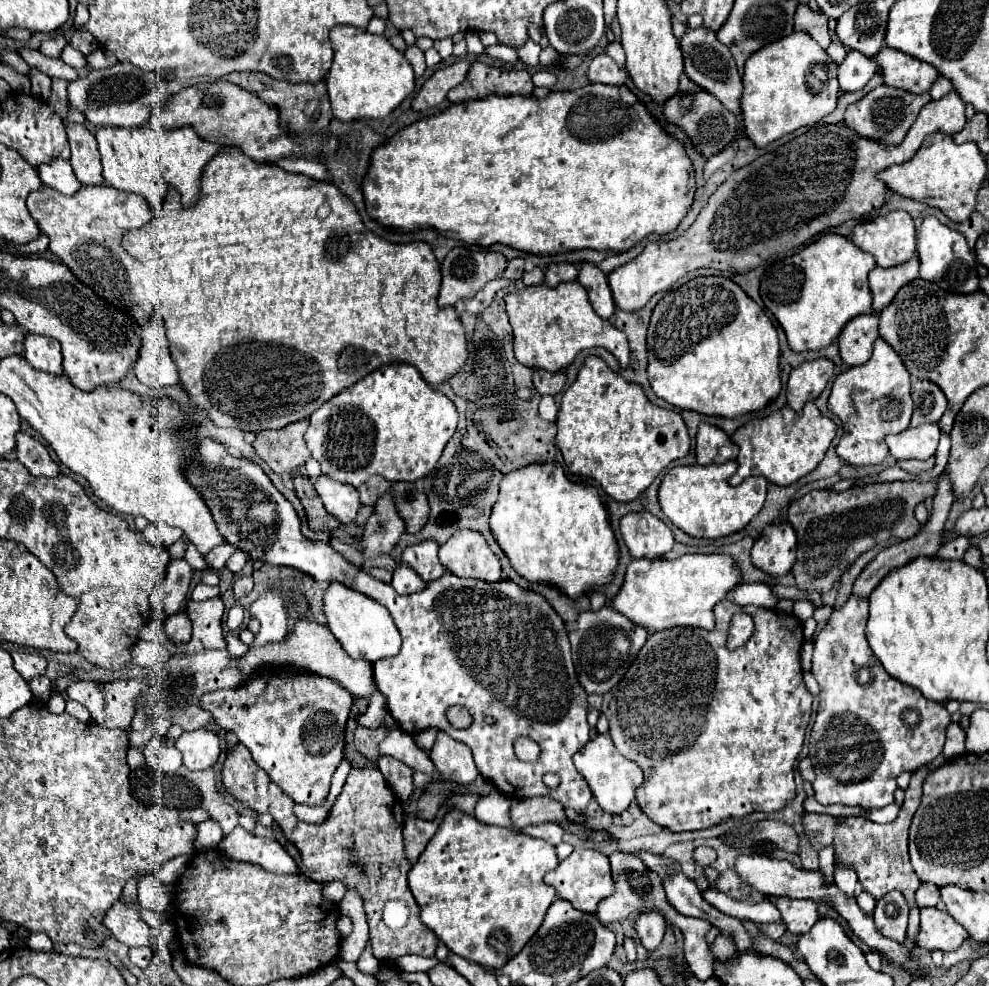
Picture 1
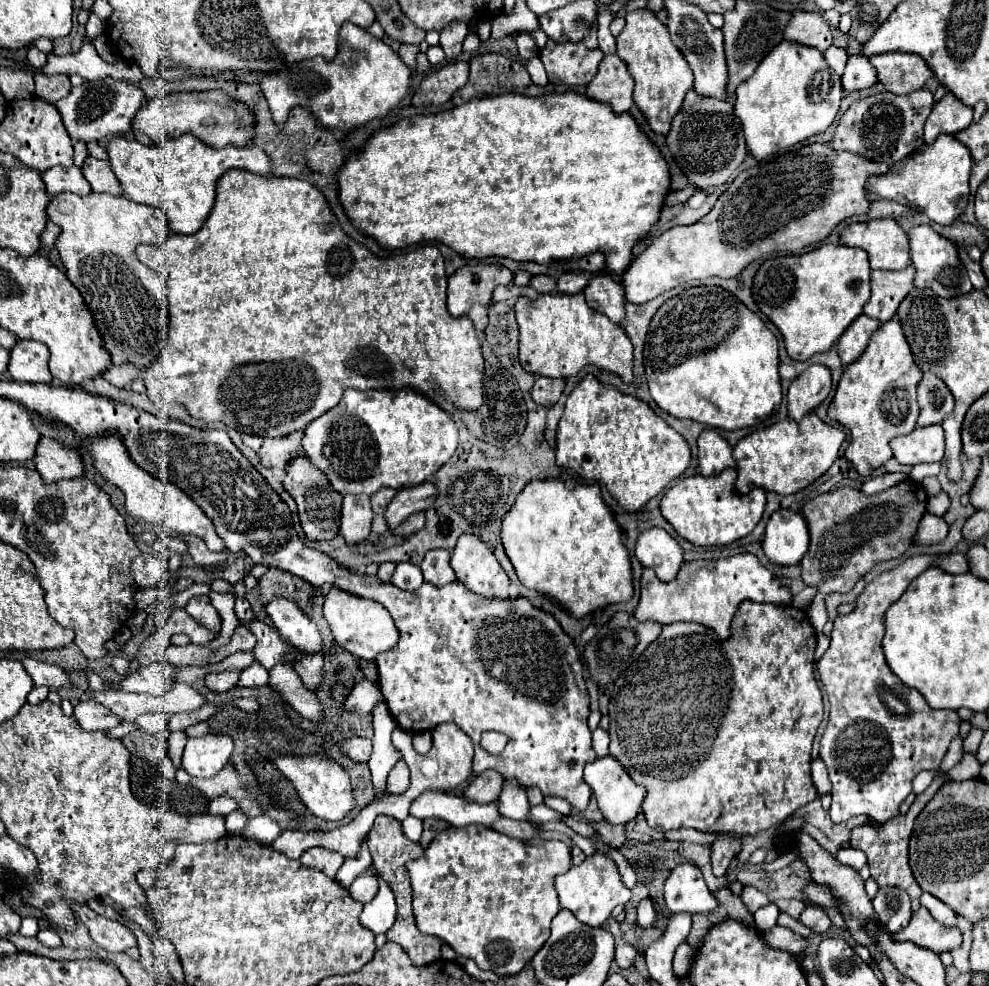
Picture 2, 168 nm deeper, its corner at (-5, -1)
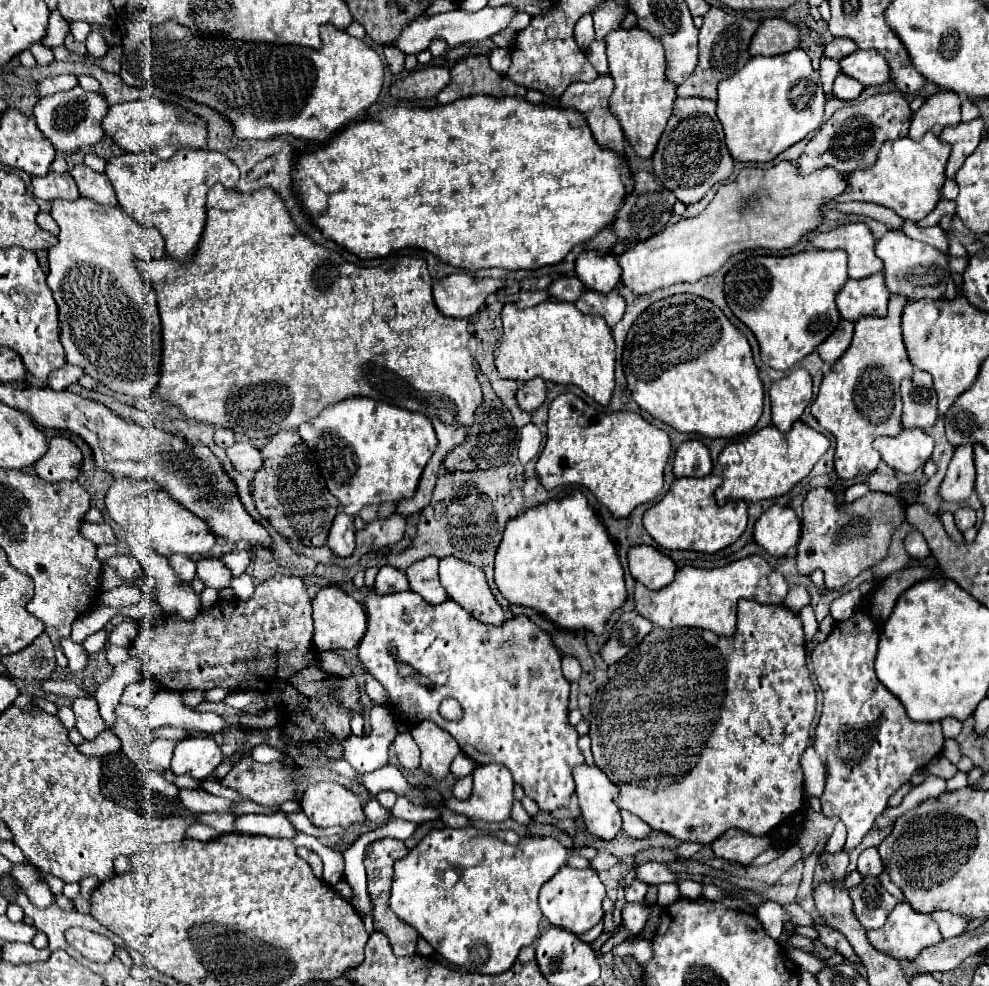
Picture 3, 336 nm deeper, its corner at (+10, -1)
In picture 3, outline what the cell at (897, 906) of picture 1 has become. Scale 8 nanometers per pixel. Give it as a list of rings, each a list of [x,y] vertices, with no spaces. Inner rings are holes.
[[[864,877],[860,885],[850,889],[850,897],[854,901],[854,911],[866,929],[880,929],[898,903],[882,887],[878,877]]]

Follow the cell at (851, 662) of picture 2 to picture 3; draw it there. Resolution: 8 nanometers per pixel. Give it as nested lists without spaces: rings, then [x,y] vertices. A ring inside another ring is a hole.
[[[868,605],[860,607],[850,619],[834,625],[832,633],[826,641],[818,643],[812,649],[812,665],[816,681],[824,693],[824,707],[820,715],[820,723],[814,731],[814,751],[826,765],[826,787],[820,797],[824,817],[838,817],[848,827],[848,839],[844,851],[850,853],[862,837],[874,825],[874,819],[886,809],[886,801],[894,795],[904,783],[910,781],[910,775],[916,769],[928,765],[928,761],[942,751],[944,735],[940,721],[932,723],[916,723],[910,721],[904,705],[896,699],[888,689],[876,679],[874,673],[874,657],[878,645],[878,627],[870,617]]]

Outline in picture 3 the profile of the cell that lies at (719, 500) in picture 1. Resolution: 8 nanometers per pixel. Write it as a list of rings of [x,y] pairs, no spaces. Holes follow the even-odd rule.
[[[718,475],[702,479],[674,479],[670,491],[644,513],[644,527],[652,539],[664,549],[690,549],[716,553],[734,543],[746,529],[748,503],[736,499],[720,507],[714,499],[716,487],[722,483]]]

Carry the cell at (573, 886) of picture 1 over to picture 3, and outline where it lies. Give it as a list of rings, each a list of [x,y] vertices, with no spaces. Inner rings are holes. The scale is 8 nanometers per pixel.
[[[562,867],[544,887],[540,889],[540,909],[544,917],[556,925],[572,931],[574,935],[582,935],[592,929],[604,915],[602,901],[606,897],[606,889],[594,869],[570,869]]]

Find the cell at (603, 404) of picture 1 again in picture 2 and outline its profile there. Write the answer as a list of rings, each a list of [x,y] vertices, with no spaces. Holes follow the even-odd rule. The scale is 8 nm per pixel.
[[[587,375],[569,395],[565,411],[559,419],[557,429],[557,465],[573,469],[579,477],[587,481],[599,481],[607,487],[613,499],[627,511],[639,511],[649,499],[659,495],[671,481],[675,481],[689,465],[691,451],[687,441],[671,429],[655,411],[631,395],[621,395],[613,387],[603,387],[593,375]]]

